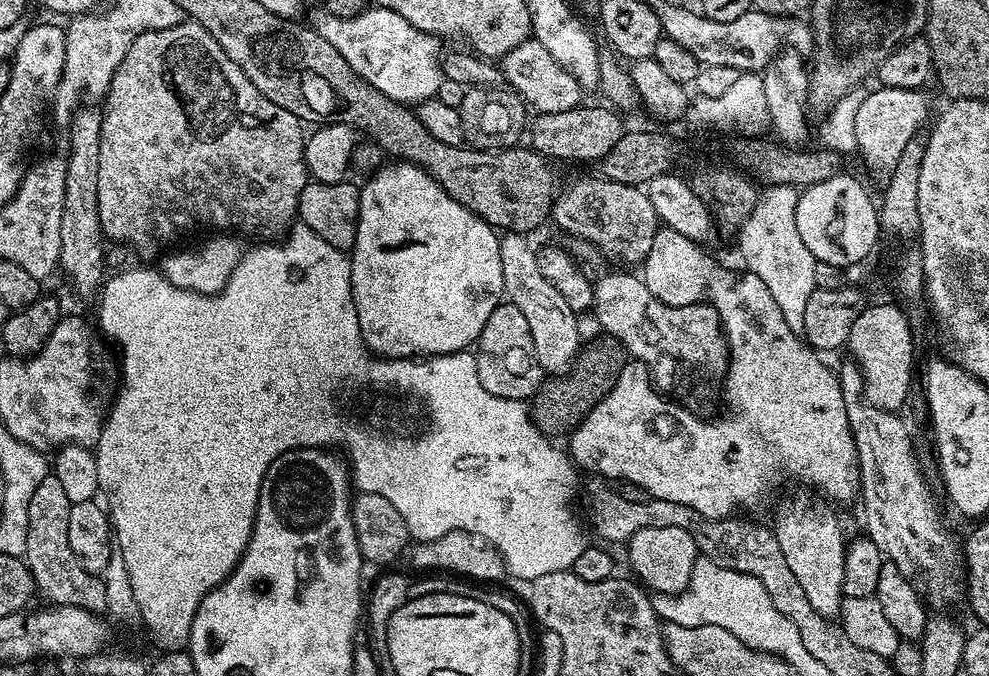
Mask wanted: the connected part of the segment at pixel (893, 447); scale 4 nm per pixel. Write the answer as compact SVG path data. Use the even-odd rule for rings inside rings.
M852 358L846 359L844 365L838 368L842 402L846 402L846 418L850 422L852 437L856 442L856 455L860 457L860 489L864 500L864 520L868 523L867 539L873 540L878 546L887 563L898 566L902 574L929 601L944 604L947 600L961 599L962 584L966 569L961 545L956 544L954 537L948 533L940 512L936 509L936 500L920 473L920 464L916 461L916 448L912 445L912 436L904 425L903 415L879 409L867 400L864 376L860 365Z

